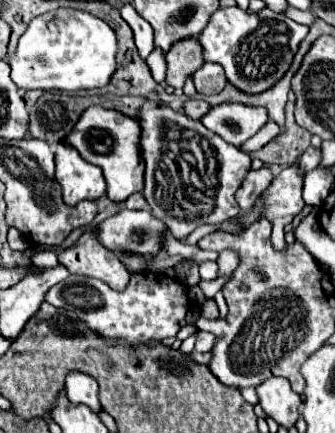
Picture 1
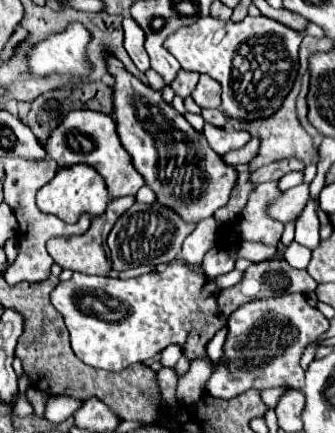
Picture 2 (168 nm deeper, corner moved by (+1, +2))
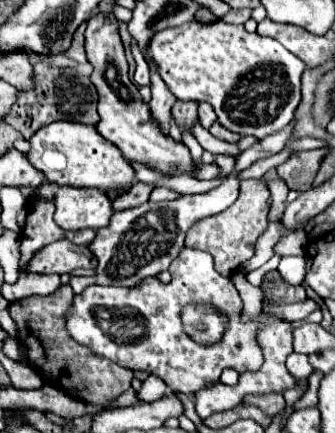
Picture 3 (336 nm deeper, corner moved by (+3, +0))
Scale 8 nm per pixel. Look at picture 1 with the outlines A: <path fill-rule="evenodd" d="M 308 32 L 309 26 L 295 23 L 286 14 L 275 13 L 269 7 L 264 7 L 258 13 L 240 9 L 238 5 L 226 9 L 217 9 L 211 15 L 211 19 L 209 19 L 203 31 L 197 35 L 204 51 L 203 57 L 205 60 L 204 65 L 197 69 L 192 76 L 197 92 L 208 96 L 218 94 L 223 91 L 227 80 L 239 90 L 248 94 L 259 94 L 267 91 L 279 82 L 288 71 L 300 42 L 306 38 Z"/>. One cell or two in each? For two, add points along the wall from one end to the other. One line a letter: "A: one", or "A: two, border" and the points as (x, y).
A: two, border (205, 62), (217, 62), (223, 68), (227, 79)

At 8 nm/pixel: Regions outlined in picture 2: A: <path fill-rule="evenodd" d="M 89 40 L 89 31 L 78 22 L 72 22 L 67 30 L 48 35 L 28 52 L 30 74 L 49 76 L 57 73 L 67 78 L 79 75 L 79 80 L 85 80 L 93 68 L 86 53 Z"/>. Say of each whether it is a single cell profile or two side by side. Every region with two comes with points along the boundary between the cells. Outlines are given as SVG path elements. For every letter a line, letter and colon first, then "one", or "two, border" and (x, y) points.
A: one

